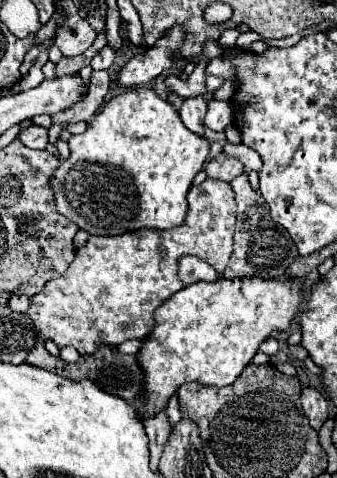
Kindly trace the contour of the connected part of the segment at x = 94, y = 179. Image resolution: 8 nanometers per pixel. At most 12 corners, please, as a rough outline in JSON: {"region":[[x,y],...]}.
{"region":[[148,87],[110,99],[52,179],[90,235],[180,227],[210,141]]}

